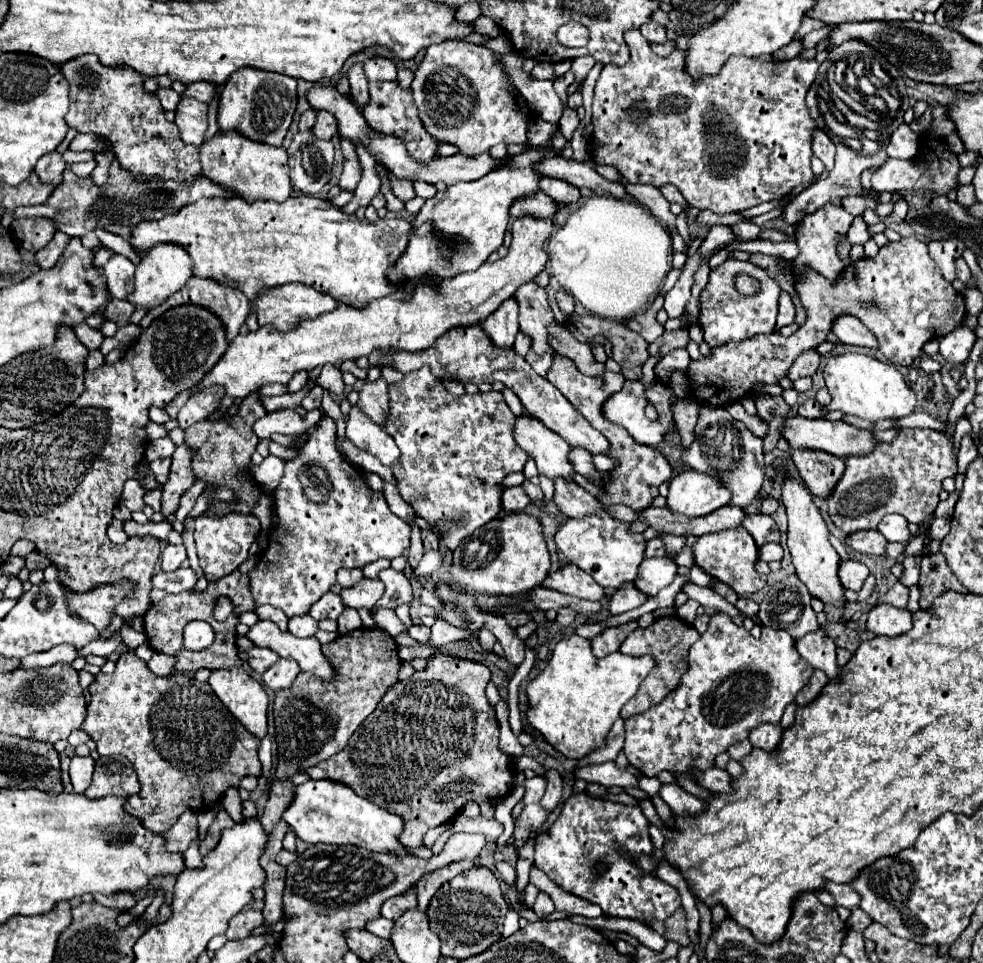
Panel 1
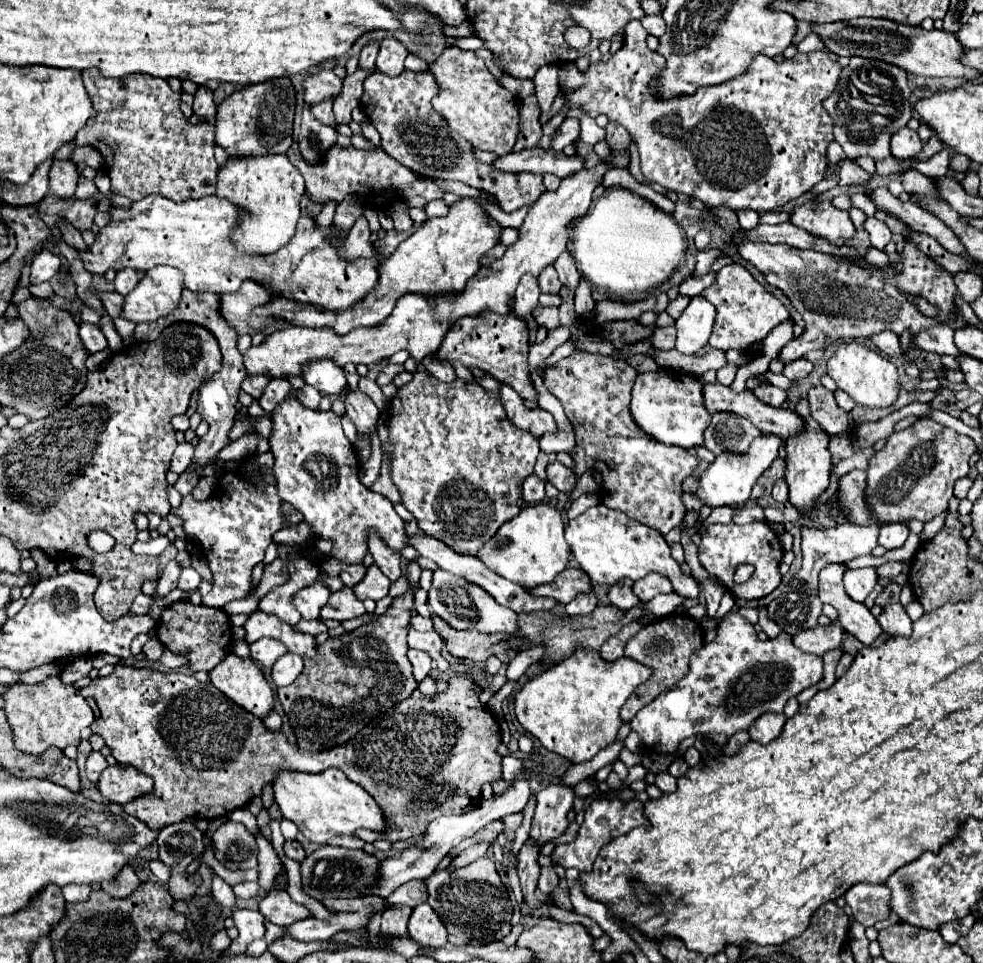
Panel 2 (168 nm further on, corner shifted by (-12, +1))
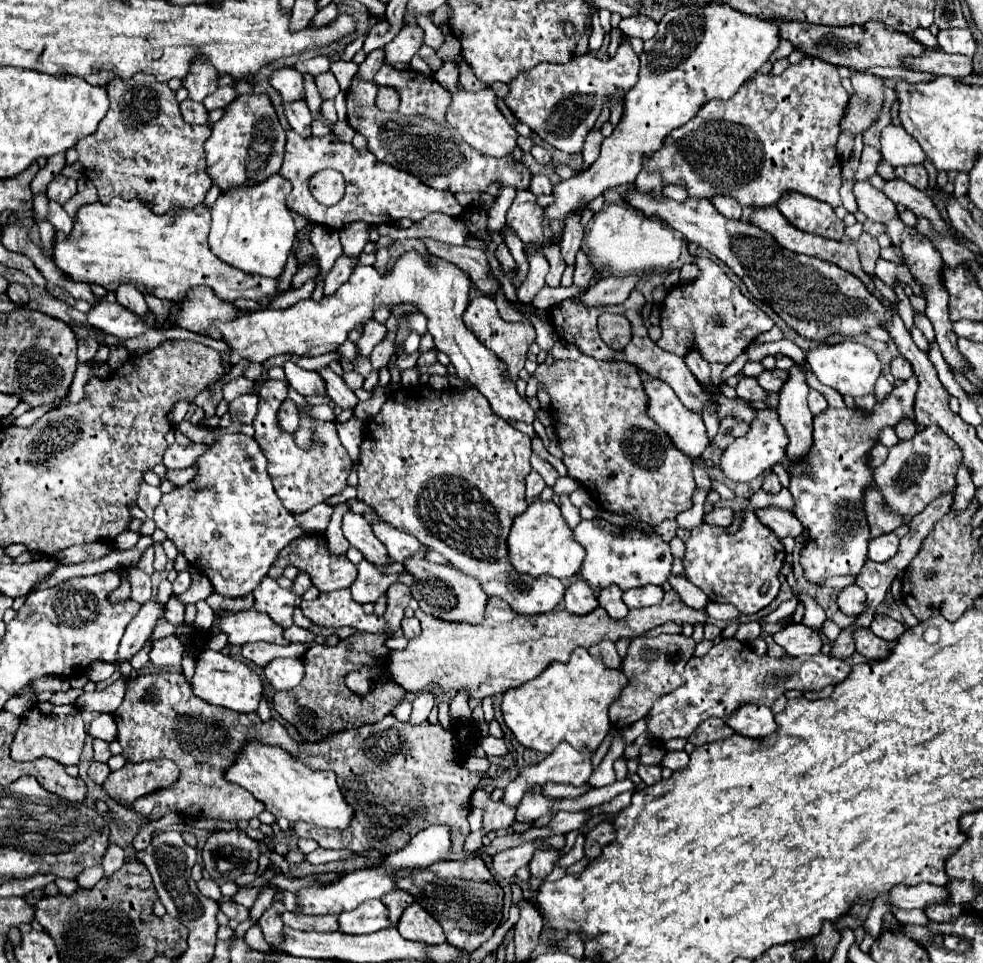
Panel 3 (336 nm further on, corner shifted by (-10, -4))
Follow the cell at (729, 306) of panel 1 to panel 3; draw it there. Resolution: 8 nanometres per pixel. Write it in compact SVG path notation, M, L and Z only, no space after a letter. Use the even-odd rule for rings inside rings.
M696 258L694 262L700 268L700 276L694 282L672 288L660 306L662 338L658 340L658 346L682 356L686 344L694 340L704 360L730 364L756 340L756 336L768 332L774 326L774 320L748 300L716 262L710 258Z

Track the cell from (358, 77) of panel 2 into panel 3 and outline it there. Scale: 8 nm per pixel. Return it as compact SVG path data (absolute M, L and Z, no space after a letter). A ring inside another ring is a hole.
M374 50L366 56L366 60L360 64L360 70L358 70L358 78L362 76L362 80L372 80L374 78L374 72L378 72L384 64L384 50Z

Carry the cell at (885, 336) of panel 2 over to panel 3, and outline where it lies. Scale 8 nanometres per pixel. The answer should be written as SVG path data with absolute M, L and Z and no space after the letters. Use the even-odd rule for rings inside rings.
M902 356L894 358L894 360L890 362L890 366L892 366L892 376L894 376L894 378L908 380L908 376L912 376L912 366L910 366L910 362L904 360Z

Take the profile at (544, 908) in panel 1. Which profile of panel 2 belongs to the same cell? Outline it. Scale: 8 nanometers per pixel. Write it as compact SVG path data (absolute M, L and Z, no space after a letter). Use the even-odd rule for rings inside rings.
M542 867L540 869L540 879L538 879L538 889L544 895L552 895L556 885L558 885L558 875L556 875L554 867Z

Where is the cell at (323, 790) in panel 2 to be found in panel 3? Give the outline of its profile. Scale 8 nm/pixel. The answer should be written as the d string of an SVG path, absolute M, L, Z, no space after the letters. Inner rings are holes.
M258 740L244 746L242 756L228 768L226 778L250 790L264 802L268 812L288 822L308 822L318 828L346 830L354 818L354 808L340 792L334 772L314 772L288 756L288 752L276 746L264 746Z

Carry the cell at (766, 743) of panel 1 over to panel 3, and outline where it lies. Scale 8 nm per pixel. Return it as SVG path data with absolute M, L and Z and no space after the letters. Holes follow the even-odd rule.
M742 704L740 712L734 712L734 716L726 720L726 724L746 738L764 738L776 730L772 710L758 704Z

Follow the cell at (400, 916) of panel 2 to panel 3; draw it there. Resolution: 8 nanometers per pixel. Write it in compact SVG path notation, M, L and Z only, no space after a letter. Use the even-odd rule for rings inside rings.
M398 890L398 892L390 892L390 896L384 896L382 902L384 902L386 908L388 908L390 926L396 926L398 920L400 920L400 916L402 916L402 912L414 902L414 898L412 898L408 892Z

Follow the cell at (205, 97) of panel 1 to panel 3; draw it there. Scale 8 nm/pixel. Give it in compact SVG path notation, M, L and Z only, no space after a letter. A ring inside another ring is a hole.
M220 86L214 94L210 94L206 100L204 100L204 106L206 110L218 110L218 108L226 108L232 100L236 98L236 92L232 86Z

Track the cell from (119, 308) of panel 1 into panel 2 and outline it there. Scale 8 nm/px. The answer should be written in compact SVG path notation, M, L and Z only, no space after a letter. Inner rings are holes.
M112 291L112 293L100 293L98 297L100 297L102 305L104 305L104 311L106 311L112 319L120 317L122 305L124 305L124 297L122 297L120 293L116 293L116 291Z

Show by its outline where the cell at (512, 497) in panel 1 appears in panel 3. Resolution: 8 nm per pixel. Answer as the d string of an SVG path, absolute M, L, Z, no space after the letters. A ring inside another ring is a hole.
M532 470L528 476L526 476L526 500L536 500L540 496L540 492L546 488L544 480Z

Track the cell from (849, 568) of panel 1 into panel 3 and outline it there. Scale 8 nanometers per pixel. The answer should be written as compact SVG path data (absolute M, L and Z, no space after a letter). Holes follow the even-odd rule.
M850 584L838 594L836 602L844 614L860 614L864 608L864 602L866 602L866 592L862 592L862 588L858 588L858 584Z

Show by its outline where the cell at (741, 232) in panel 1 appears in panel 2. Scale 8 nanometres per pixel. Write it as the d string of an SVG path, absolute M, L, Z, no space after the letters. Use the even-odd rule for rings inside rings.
M738 211L738 221L744 229L752 229L752 227L758 227L758 219L760 215L756 211Z

